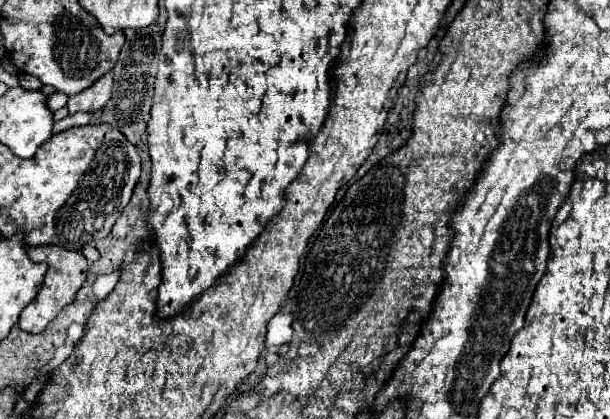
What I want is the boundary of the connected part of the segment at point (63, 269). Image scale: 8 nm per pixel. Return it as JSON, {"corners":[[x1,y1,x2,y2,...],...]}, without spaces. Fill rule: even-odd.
{"corners":[[35,246,27,250,27,256,31,260,39,260,39,262,47,262,47,274,45,274,45,282,43,288,39,290,37,298,33,302,29,302,29,306,25,306,25,310,21,312,19,318,19,326,27,332,43,332,47,328,47,324,67,306,75,300,77,290,83,286,85,278,87,278,87,260,81,252,73,252,73,250,65,250,61,246]]}

